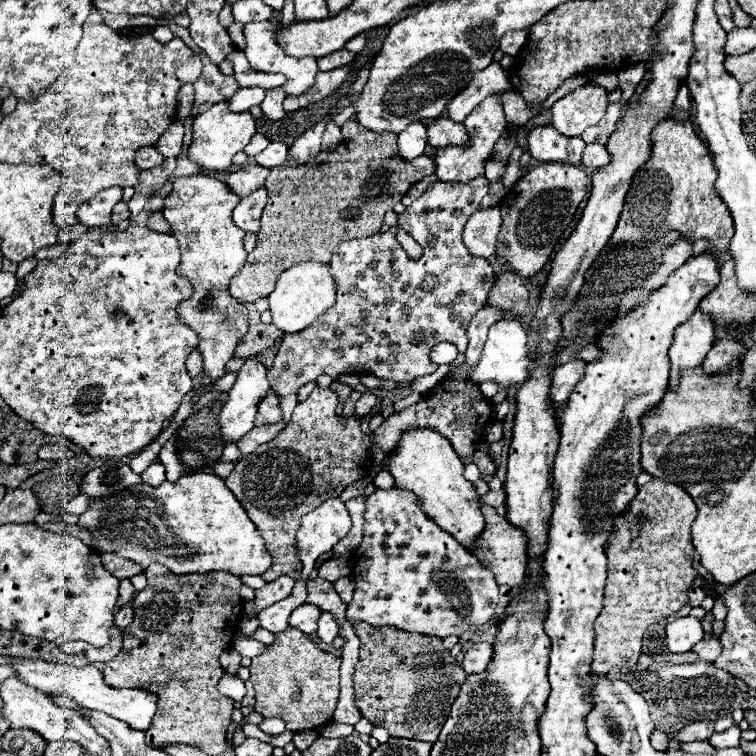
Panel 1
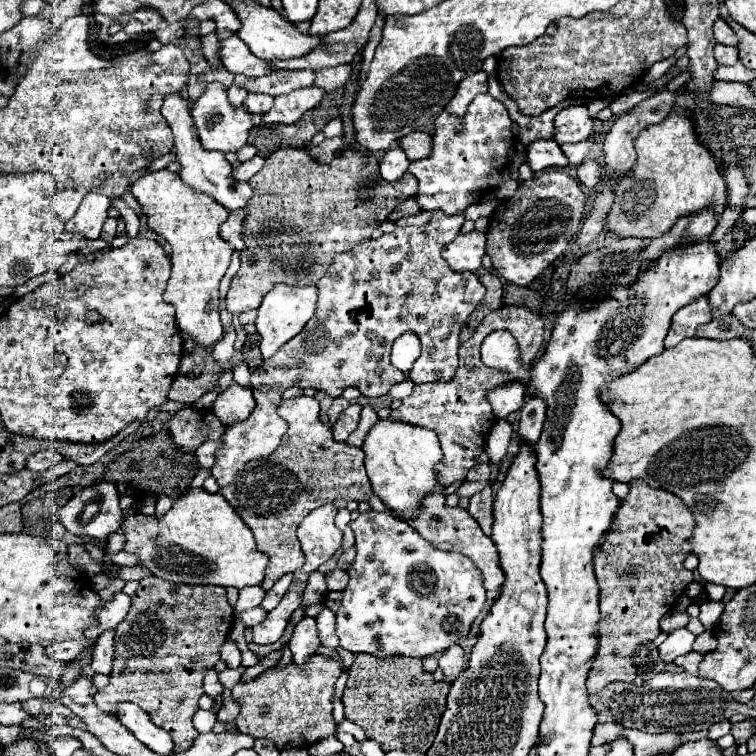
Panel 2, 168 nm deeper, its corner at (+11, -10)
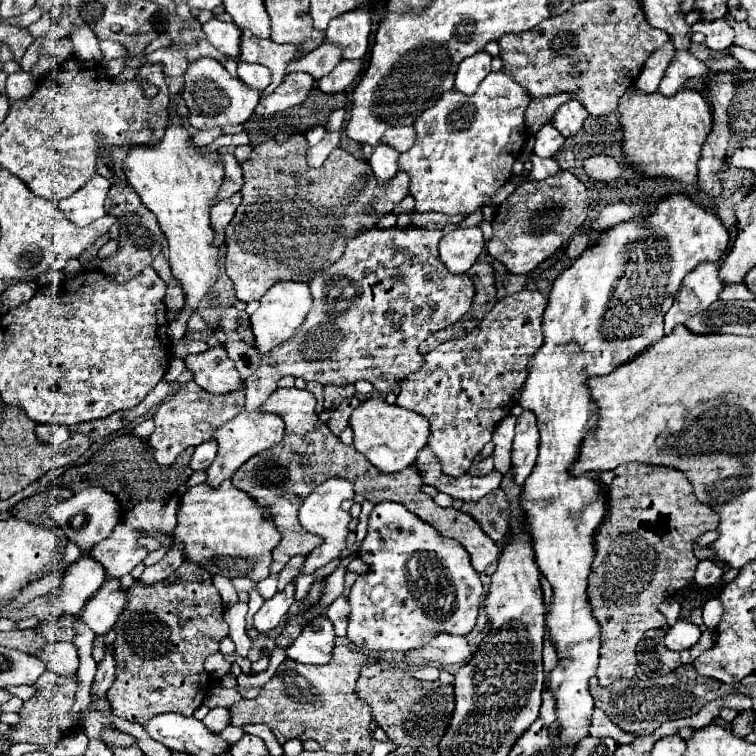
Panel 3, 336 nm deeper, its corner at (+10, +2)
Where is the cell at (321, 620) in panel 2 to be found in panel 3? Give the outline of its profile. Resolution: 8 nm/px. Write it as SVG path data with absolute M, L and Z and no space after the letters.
M338 596L326 610L326 616L332 620L336 636L346 636L346 626L350 618L350 604L346 596Z

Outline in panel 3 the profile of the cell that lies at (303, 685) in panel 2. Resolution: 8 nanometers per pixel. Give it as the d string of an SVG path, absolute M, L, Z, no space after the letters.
M336 646L334 660L326 666L306 666L286 660L278 666L268 684L260 688L260 694L254 700L240 700L230 708L230 724L266 724L280 744L298 738L316 740L324 750L334 754L366 752L372 746L372 714L370 706L356 694L356 680L360 678L360 670L374 662L374 656L348 646Z

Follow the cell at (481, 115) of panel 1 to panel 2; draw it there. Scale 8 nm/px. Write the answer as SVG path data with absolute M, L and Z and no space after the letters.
M491 94L475 96L473 104L467 108L465 116L449 116L445 110L435 120L435 134L433 134L433 150L427 158L415 160L409 164L409 172L419 180L419 192L417 200L421 210L443 210L445 214L457 214L463 212L469 204L477 202L487 192L487 174L491 170L505 170L507 150L515 142L515 136L511 132L511 118L505 110L505 106L495 100Z

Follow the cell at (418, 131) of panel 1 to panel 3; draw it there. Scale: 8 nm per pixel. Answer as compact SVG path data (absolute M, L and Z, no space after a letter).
M384 144L376 146L372 152L372 162L368 160L368 164L372 164L372 172L378 180L378 184L386 184L390 178L396 176L398 172L398 152L394 152L394 148L384 148Z

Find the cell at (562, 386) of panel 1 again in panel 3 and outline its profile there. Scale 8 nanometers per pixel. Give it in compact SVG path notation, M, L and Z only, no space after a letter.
M524 410L522 416L518 418L516 424L516 438L512 444L512 472L514 472L514 482L518 486L524 484L524 480L530 476L536 454L538 454L538 428L536 428L536 418L532 412Z

